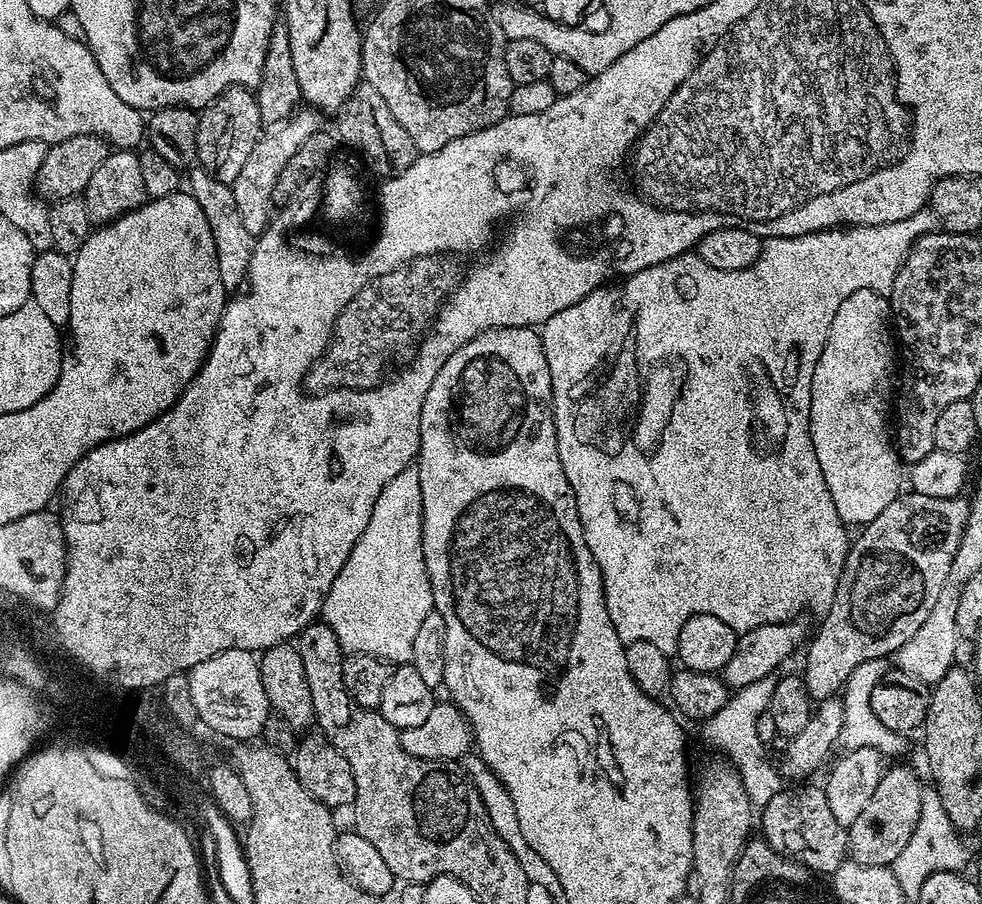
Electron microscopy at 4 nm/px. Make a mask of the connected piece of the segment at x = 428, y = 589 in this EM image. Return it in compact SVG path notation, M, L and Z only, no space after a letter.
M410 466L402 470L386 486L382 486L382 494L378 494L378 502L374 502L374 514L370 514L370 523L358 538L354 550L350 550L350 558L346 558L346 566L334 578L334 586L330 586L330 594L326 594L322 609L322 620L334 630L334 638L338 638L341 648L348 654L366 654L379 660L387 660L389 665L399 666L412 662L414 637L418 634L418 626L428 612L433 611L432 587L426 574L426 562L422 554L422 490L420 489L420 469Z

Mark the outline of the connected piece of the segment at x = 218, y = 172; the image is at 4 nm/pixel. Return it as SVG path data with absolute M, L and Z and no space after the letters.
M227 88L218 99L199 113L199 117L196 151L199 167L218 178L218 182L230 186L234 178L238 178L246 158L250 158L250 150L254 150L256 141L262 135L262 117L255 95L247 88Z

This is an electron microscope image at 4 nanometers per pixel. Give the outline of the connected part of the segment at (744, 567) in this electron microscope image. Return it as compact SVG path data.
M925 206L920 208L911 219L893 224L841 226L839 228L827 228L821 232L802 234L801 236L774 236L765 239L758 259L749 268L734 270L733 272L714 270L714 266L702 262L702 258L695 254L675 256L658 266L650 266L632 276L623 277L619 282L612 282L607 286L594 289L590 294L586 294L586 298L582 298L582 302L574 302L574 306L566 306L566 310L558 310L558 314L554 314L554 318L550 318L539 329L542 350L546 350L546 366L550 366L552 417L558 438L558 458L562 460L562 470L566 470L566 478L574 490L574 498L578 506L578 518L582 522L582 534L586 538L586 546L590 546L590 554L594 554L604 579L604 597L606 598L606 610L610 614L610 622L614 622L614 630L618 630L618 638L624 641L625 645L634 642L654 642L654 646L658 646L658 650L662 650L668 657L672 658L676 656L678 634L682 634L682 626L686 622L686 618L690 618L694 614L714 614L714 618L722 618L722 622L726 622L726 626L730 626L738 634L743 630L768 624L768 588L786 588L786 584L824 584L824 588L832 588L832 578L839 578L844 569L844 560L848 556L850 547L850 535L848 536L849 529L841 520L838 510L834 506L834 498L830 498L830 490L826 486L822 466L818 466L818 454L814 454L814 446L810 442L810 386L814 378L814 366L822 354L824 338L830 330L830 322L834 318L838 306L842 306L842 302L846 302L846 298L850 298L850 294L854 294L854 290L891 293L894 278L898 274L902 262L908 257L908 252L914 241L920 236L937 231L939 228L939 218L932 213L931 207Z

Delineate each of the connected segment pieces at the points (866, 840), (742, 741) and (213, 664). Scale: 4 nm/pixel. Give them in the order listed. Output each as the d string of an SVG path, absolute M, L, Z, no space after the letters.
M889 767L884 776L878 782L878 790L870 797L870 803L864 807L862 814L854 818L852 824L847 825L848 830L848 856L854 862L862 866L882 866L883 868L891 866L906 850L906 842L910 842L910 834L914 834L914 826L918 826L918 814L922 810L922 798L924 792L920 784L916 781L916 776L908 768Z
M771 679L759 680L745 688L737 688L729 695L726 706L722 706L722 710L718 710L718 714L714 714L710 719L703 721L704 736L708 739L708 744L712 748L717 748L717 753L723 754L736 767L736 772L742 778L742 786L746 790L746 794L750 798L750 802L754 806L762 806L766 802L770 802L773 793L782 785L782 777L778 771L777 765L763 764L760 761L760 755L766 752L766 745L758 738L758 718L763 712L768 711L768 703L774 694L774 683Z
M231 648L198 662L187 673L190 698L194 698L196 719L209 733L224 736L228 742L252 742L259 737L262 726L270 714L266 690L262 686L259 659L246 650Z

